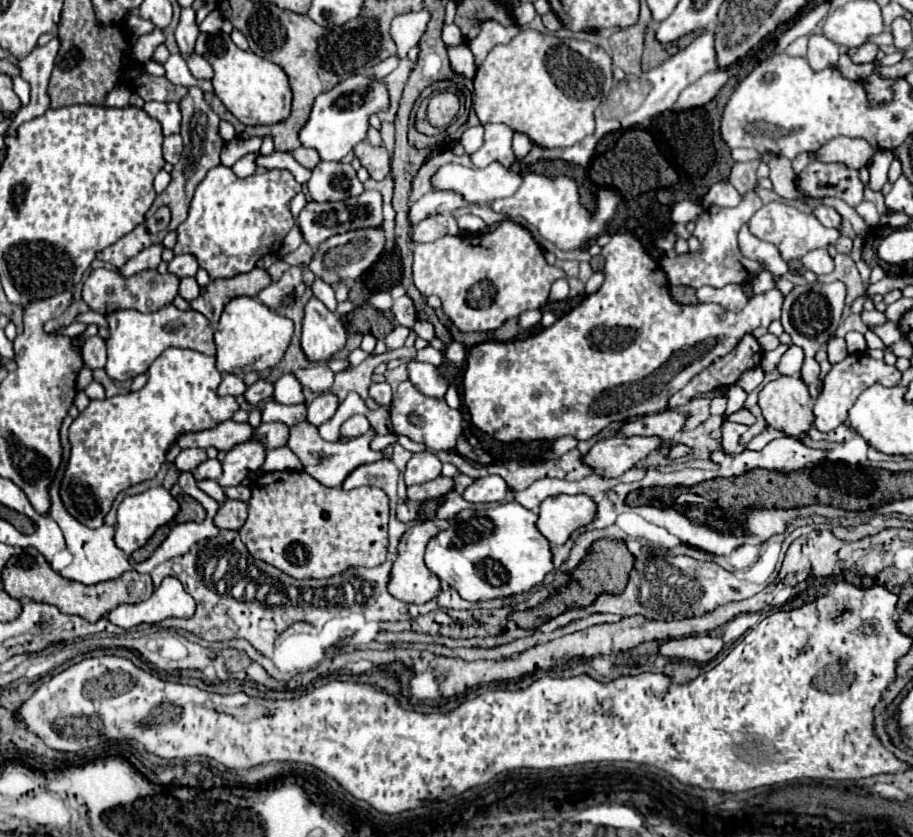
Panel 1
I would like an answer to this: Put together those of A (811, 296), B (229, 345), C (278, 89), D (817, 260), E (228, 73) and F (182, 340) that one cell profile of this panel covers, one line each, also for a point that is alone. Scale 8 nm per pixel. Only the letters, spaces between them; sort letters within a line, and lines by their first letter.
A
B
C E
D
F

